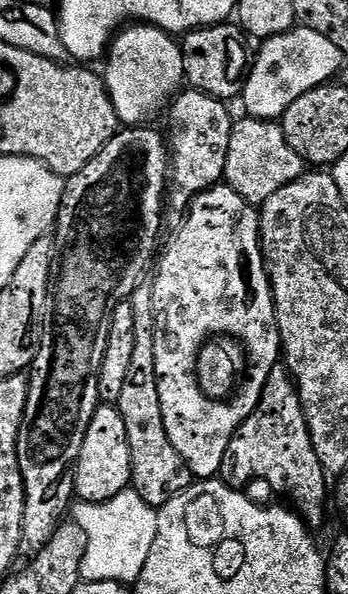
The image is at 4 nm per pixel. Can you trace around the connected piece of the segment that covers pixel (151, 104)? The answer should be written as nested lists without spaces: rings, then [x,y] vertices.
[[[131,24],[120,29],[109,47],[106,62],[107,90],[111,93],[120,123],[127,128],[139,128],[150,123],[147,121],[172,101],[173,95],[185,82],[182,45],[154,24]]]

